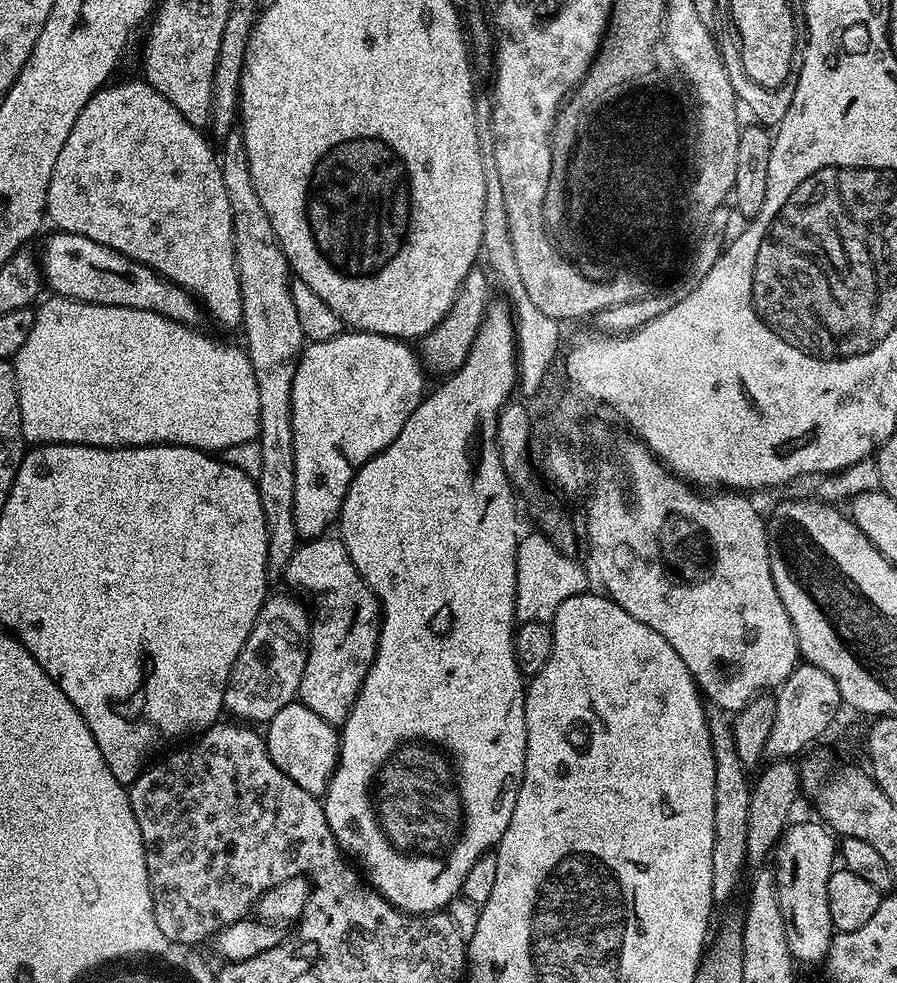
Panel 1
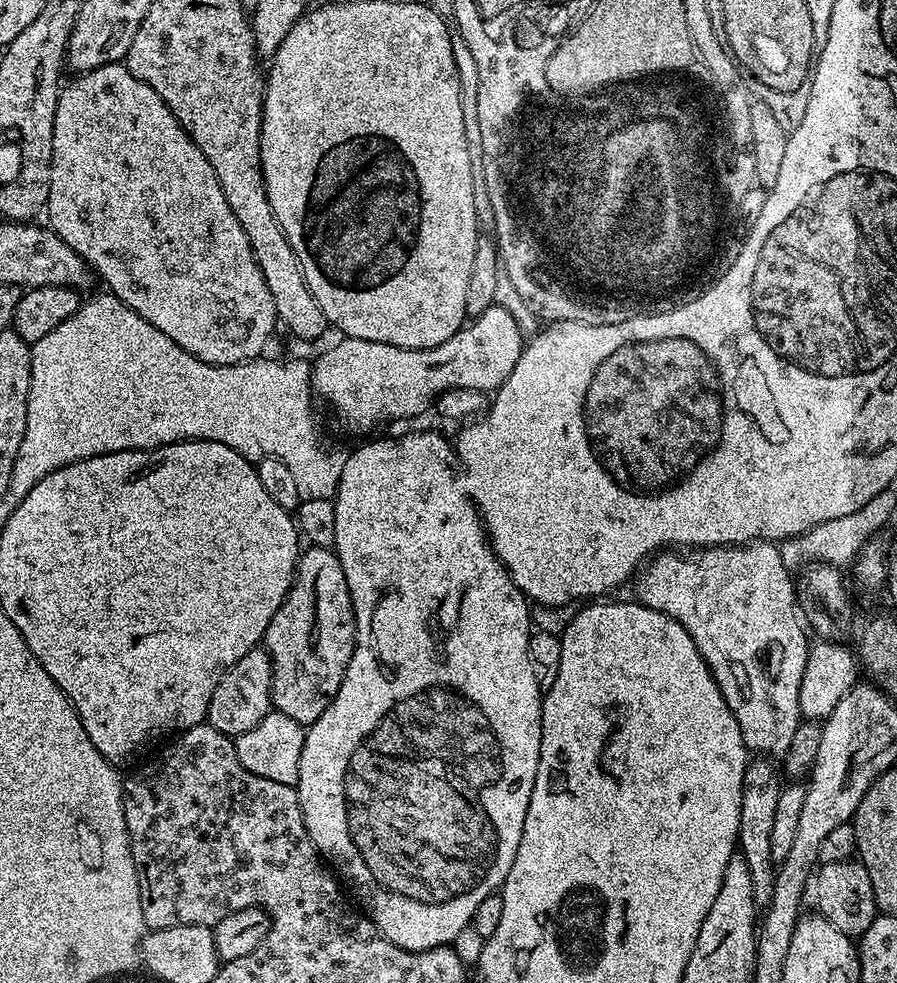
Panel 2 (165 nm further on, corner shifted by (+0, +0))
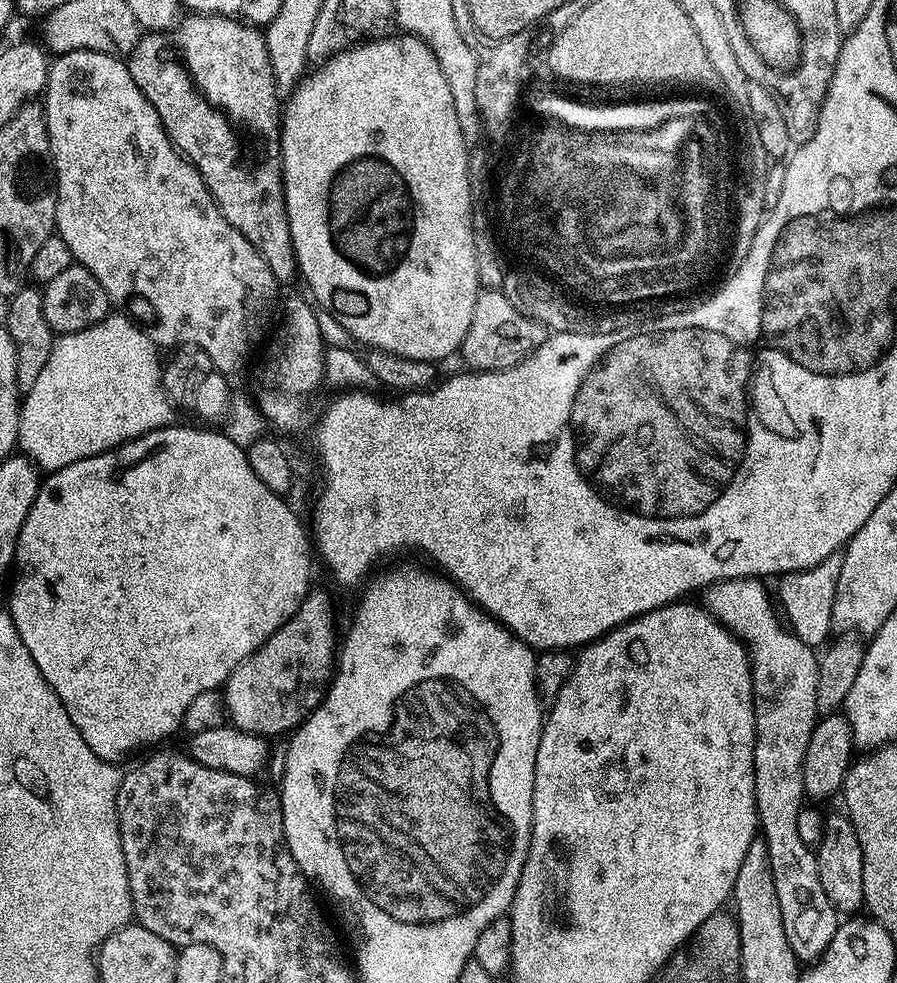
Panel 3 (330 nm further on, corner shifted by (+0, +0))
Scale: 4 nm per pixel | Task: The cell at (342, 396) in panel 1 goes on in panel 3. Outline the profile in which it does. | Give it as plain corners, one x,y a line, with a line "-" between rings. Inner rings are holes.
482,290
476,299
470,330
466,330
462,356
468,359
469,369
477,372
503,372
505,368
513,368
526,359
535,348
542,346
549,335
547,328
518,314
518,310
514,310
514,306
510,306
504,297
503,291

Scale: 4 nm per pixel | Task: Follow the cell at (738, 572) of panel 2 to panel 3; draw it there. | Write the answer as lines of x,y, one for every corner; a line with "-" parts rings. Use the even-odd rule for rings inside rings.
753,578
751,580
721,580
719,584
713,584
711,588
707,589
706,596
708,596
708,601
706,601
706,607
709,612
712,613
713,616
716,617
717,620
720,621
721,624
724,625
725,628
728,629
733,635
740,637
741,641
746,645
748,650
748,655
752,662
752,694
754,696
754,718
756,719
756,745
754,746
754,794
756,795
756,818
758,821
759,831
762,833
762,839
764,845
766,846
766,850
768,851
768,857
770,858
770,866
772,867
772,873
774,874
774,890
778,890
778,906
782,906
782,926
786,926
786,938
790,938
790,950
794,950
794,954
796,955
796,959
801,962
816,962
820,959
820,956
823,955
824,951
830,946
830,942
834,938
834,934
836,933
837,928
840,927
842,920
838,915
837,910
834,905
830,902
830,898
826,898
826,890
822,890
822,878
818,878
818,862
816,861
815,851
810,847
806,842
802,842
802,838
798,838
798,810
800,808
805,807
806,804
806,793
804,790
804,783
802,782
802,766
804,765
804,759
806,758
806,746
810,746
810,734
814,730
814,726
816,725
816,721
818,719
818,713
816,711
816,699
818,698
818,666
820,665
817,653
814,651
814,648
810,645
806,645
802,643
795,636
795,634
789,630
782,623
781,617
778,615
776,617
776,612
772,609
772,602
774,606
774,600
768,597
768,592
763,588
761,581
759,579

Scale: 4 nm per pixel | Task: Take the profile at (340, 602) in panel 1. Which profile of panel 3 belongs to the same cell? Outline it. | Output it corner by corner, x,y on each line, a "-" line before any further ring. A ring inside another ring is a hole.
309,591
308,597
302,602
302,606
294,615
283,624
274,634
270,634
270,638
266,638
266,642
262,642
262,646
258,650
254,650
254,654
250,654
250,658
242,661
237,668
228,676
227,684
222,688
222,699
226,709
227,719
230,721
231,727
240,728
243,732
253,732
255,736
263,736
265,738
273,738
272,736
280,736
291,733
293,730
303,724
304,719
312,713
314,709
324,701
328,690
328,685
334,675
334,661
338,656
338,636
336,640
336,620
332,617
332,602
324,592

